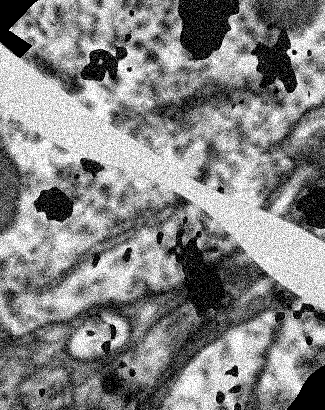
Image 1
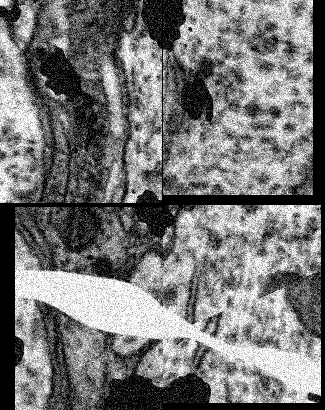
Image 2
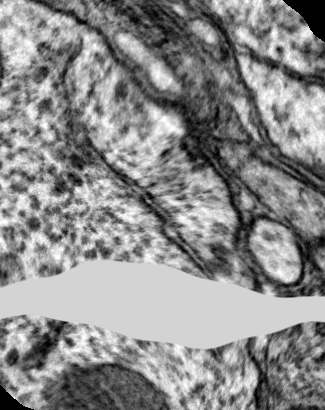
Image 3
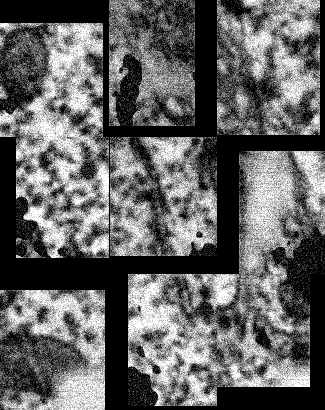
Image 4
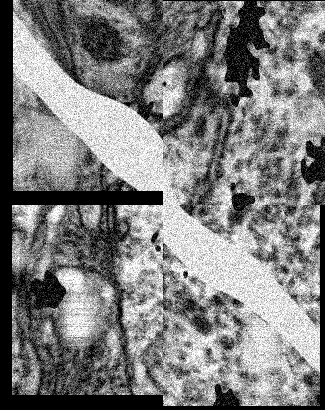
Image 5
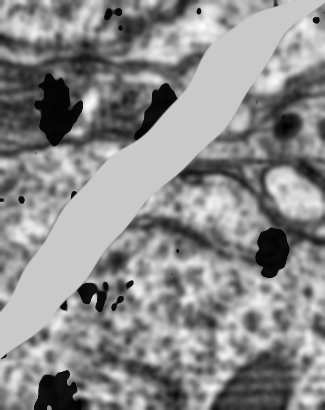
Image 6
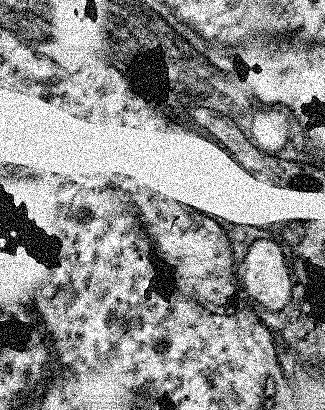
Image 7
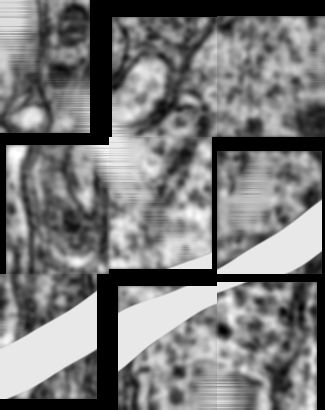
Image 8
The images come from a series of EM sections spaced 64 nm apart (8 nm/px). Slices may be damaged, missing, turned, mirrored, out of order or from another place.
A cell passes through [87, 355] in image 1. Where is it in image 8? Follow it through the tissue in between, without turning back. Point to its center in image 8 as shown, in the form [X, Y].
[140, 97]

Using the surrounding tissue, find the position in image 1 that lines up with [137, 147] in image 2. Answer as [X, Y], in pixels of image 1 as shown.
[270, 131]

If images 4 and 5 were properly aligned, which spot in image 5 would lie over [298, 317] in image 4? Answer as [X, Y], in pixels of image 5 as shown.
[108, 23]

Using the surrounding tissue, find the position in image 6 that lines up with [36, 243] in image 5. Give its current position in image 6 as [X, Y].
[115, 67]

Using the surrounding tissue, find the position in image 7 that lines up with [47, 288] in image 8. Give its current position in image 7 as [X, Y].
[141, 34]

